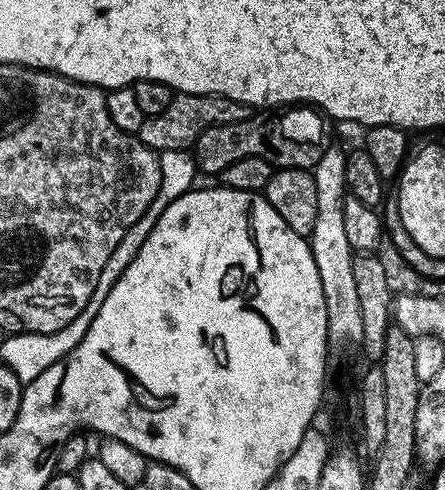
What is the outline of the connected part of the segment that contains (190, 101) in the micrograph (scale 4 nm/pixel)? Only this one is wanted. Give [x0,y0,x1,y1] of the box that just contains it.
[136,92,251,153]

